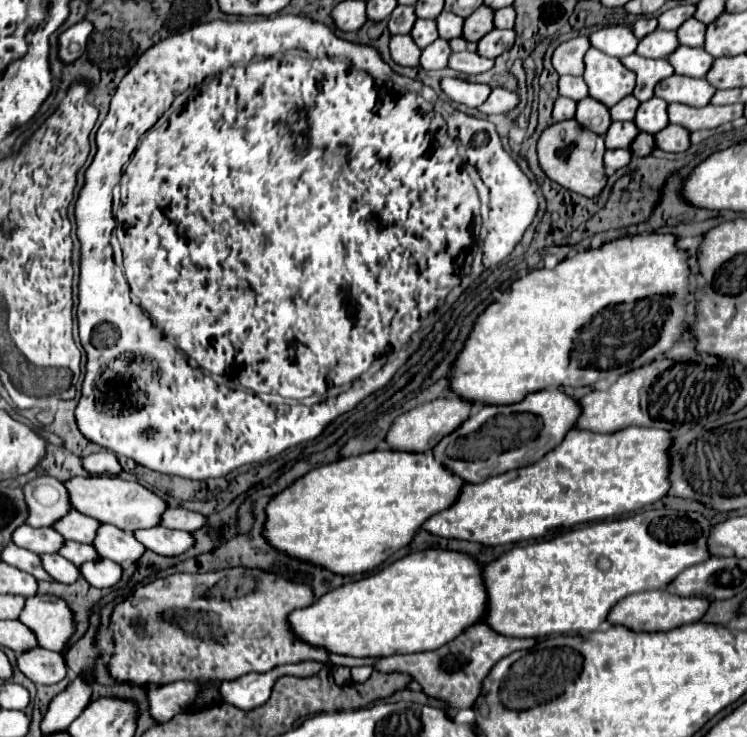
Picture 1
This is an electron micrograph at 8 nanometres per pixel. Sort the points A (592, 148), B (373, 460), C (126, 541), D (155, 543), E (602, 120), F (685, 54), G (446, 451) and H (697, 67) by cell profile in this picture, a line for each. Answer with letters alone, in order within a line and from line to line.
A
B
C
D
E
F H
G

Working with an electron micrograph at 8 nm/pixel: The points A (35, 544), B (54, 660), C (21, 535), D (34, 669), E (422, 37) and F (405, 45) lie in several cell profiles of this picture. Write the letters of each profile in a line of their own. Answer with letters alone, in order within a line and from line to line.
A C
B D
E
F

